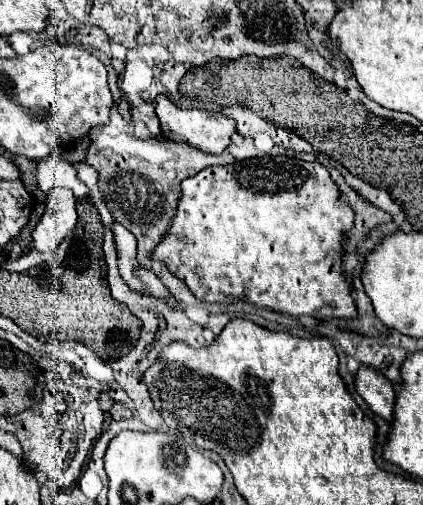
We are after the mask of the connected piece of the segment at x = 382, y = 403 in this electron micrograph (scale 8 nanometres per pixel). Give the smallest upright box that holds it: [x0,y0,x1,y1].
[355,366,395,420]

